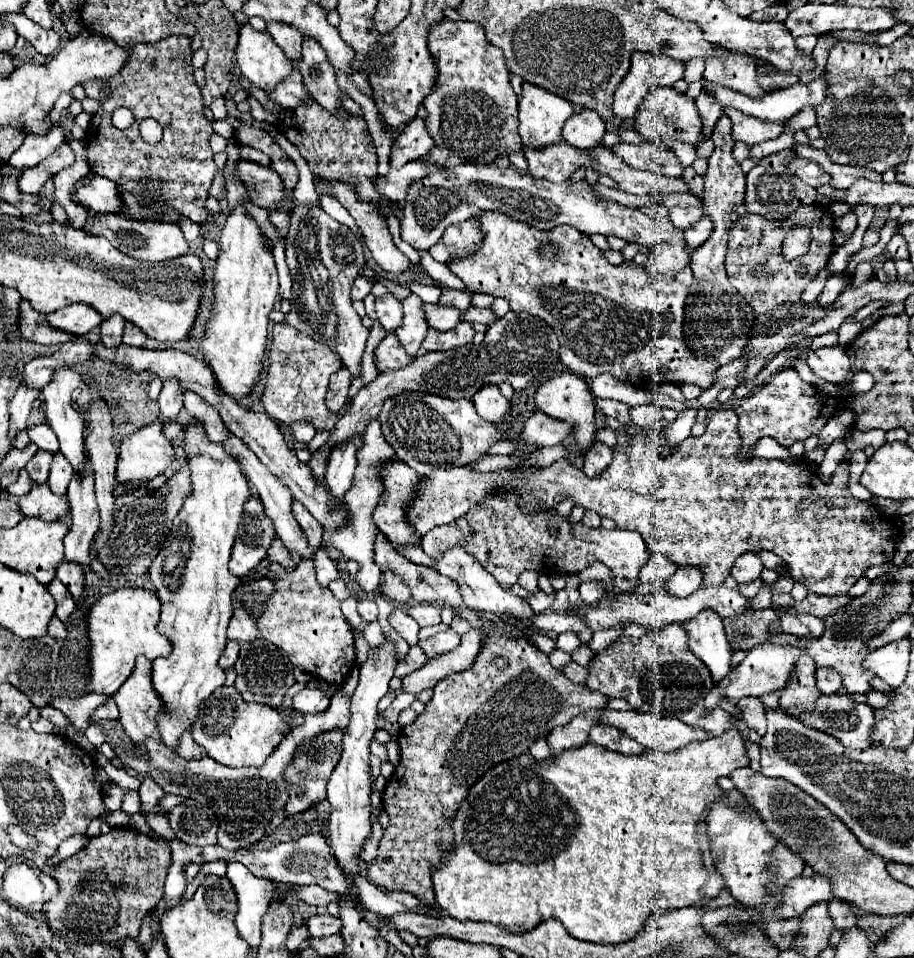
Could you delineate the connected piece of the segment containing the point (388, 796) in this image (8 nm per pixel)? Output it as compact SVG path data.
M379 528L375 534L373 552L375 552L375 564L381 570L391 570L393 574L397 574L409 586L411 596L417 602L427 602L427 604L443 602L437 606L455 608L459 616L463 616L463 620L467 620L473 628L479 628L483 632L481 652L477 654L473 666L437 682L433 698L425 704L425 712L419 714L415 722L411 722L399 732L401 758L393 776L387 782L387 788L383 790L383 808L389 814L389 828L385 828L383 832L377 858L371 864L367 864L367 878L379 888L409 892L421 902L433 902L431 868L439 864L445 850L451 850L453 836L449 822L451 816L455 814L455 808L459 806L459 800L467 796L467 788L471 788L471 784L475 784L475 780L495 764L525 754L529 746L535 744L535 740L547 736L555 726L567 724L571 718L575 718L585 710L605 708L607 698L599 692L591 692L587 686L567 680L563 672L555 670L549 664L549 656L543 654L537 646L533 646L527 638L515 634L517 630L511 624L487 620L479 612L471 610L463 602L459 584L455 584L447 576L441 576L437 570L429 566L407 560L393 548L393 544Z

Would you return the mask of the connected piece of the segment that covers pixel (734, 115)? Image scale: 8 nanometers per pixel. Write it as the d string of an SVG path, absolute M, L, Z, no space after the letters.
M727 108L725 114L733 122L733 138L743 140L747 144L759 144L777 138L785 128L785 124L771 124L755 120L753 116L743 116L741 112L735 112L735 108Z

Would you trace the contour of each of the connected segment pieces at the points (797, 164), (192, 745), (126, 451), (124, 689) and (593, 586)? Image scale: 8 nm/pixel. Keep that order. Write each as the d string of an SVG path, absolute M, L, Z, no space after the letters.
M795 158L791 160L789 164L785 164L785 168L797 176L799 180L803 180L805 184L813 186L813 188L819 188L821 184L827 184L829 182L829 174L813 160L803 160L803 158Z
M191 730L183 732L181 740L179 740L179 746L175 748L175 754L185 758L185 760L201 760L203 756L207 756L207 752L203 750L203 746L199 746L193 736L191 736Z
M153 422L143 426L133 436L125 438L119 448L117 480L151 480L171 468L175 448L163 434L163 424Z
M141 656L137 660L137 666L133 670L133 674L129 676L129 680L117 690L117 694L113 694L113 700L117 702L117 708L121 712L119 716L119 722L121 726L125 728L125 734L131 738L135 750L141 754L141 756L147 756L147 746L145 746L145 740L147 738L155 738L157 742L161 742L161 736L159 736L159 728L157 728L157 718L165 712L163 704L161 704L161 698L157 696L155 688L153 688L153 676L151 676L151 662Z
M583 582L581 586L579 586L579 592L581 592L581 600L583 602L587 602L587 604L591 604L593 600L597 600L599 596L603 596L603 592L605 592L605 588L603 588L603 582Z

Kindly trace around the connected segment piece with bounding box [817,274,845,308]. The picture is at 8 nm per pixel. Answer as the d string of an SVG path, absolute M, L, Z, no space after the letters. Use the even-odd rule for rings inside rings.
M839 274L839 276L831 276L831 278L825 282L825 290L817 296L817 302L819 302L823 308L827 308L827 306L839 296L839 292L845 288L841 278L843 278L843 274Z

